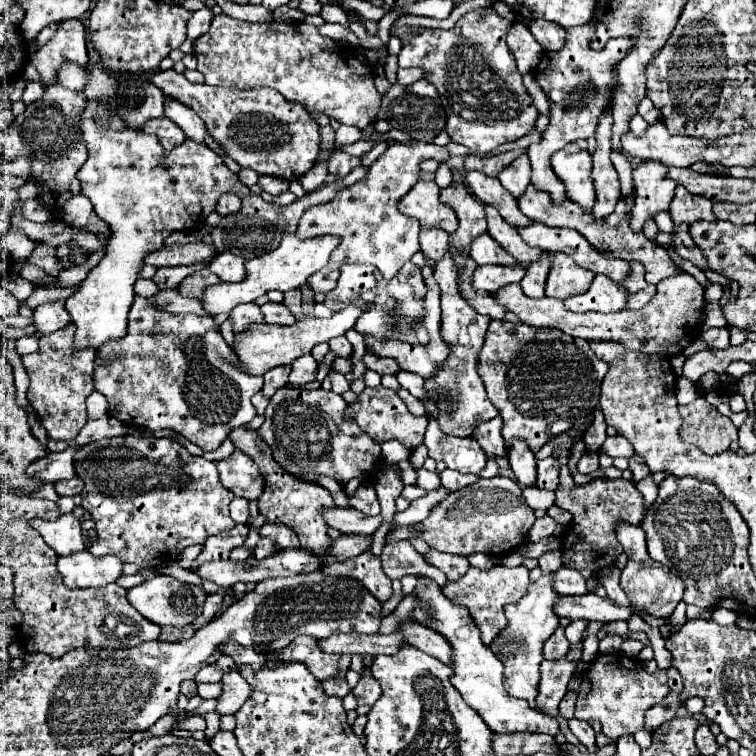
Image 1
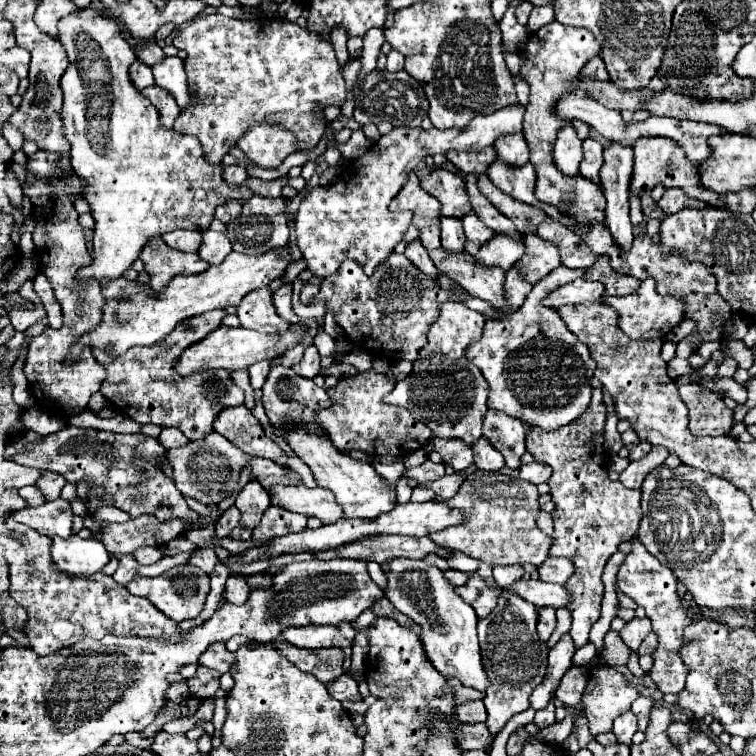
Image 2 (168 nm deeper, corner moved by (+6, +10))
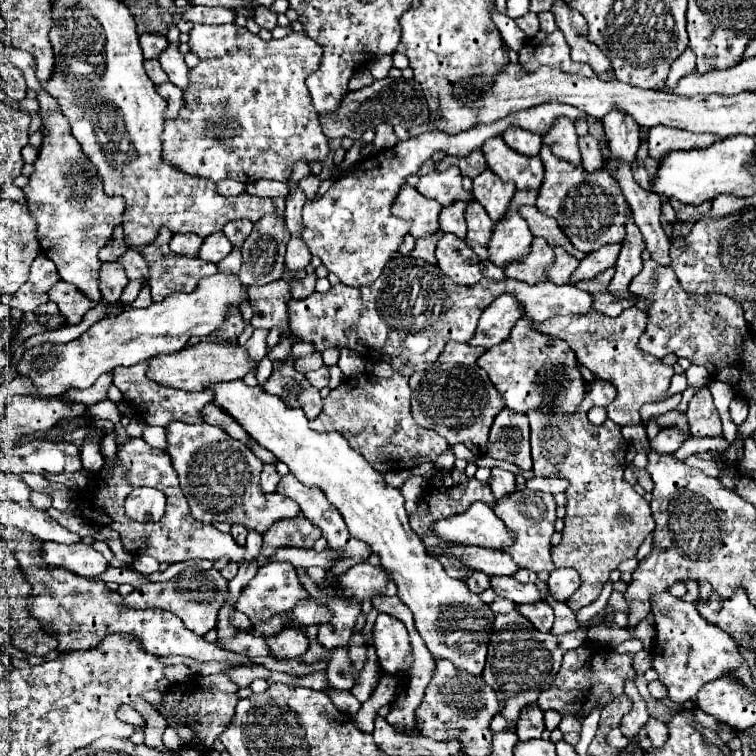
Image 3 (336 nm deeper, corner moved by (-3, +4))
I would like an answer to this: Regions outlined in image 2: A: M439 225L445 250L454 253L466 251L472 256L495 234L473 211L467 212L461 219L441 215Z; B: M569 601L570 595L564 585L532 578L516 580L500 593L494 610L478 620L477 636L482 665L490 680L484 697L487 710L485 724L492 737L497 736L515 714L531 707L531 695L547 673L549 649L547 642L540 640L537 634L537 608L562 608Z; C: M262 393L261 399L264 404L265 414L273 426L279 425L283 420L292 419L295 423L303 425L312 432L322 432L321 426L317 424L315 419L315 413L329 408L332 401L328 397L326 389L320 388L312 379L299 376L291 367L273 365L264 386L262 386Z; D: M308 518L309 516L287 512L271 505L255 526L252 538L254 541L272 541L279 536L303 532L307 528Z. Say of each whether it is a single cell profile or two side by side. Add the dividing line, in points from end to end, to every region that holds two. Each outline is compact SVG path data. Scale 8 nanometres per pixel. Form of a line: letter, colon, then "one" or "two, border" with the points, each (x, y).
A: two, border (461, 219), (460, 223), (464, 234), (464, 250)
B: two, border (506, 589), (520, 595), (537, 607)
C: one
D: one

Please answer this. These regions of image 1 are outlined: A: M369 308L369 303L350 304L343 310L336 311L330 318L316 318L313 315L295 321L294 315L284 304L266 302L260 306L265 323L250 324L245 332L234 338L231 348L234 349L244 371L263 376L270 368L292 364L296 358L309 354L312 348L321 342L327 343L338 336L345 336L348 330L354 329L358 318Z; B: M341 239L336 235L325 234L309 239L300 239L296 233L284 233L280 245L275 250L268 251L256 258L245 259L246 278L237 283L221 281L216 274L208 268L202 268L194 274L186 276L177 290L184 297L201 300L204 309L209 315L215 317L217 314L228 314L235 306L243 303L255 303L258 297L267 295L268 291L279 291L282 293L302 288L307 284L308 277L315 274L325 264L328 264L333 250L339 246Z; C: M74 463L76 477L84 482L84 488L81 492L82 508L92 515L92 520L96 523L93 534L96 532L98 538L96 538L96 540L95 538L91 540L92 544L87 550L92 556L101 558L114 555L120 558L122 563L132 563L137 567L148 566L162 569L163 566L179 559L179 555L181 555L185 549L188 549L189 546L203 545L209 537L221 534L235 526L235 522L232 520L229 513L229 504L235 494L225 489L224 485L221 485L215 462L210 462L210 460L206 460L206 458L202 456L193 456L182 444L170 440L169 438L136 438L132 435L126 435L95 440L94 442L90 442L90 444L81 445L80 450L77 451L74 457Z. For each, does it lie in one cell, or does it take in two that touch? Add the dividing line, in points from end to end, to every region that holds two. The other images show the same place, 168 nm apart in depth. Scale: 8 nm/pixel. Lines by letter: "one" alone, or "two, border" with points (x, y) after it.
A: two, border (294, 320), (290, 324), (265, 323)
B: two, border (220, 280), (218, 283), (209, 285), (203, 291), (201, 299)
C: one

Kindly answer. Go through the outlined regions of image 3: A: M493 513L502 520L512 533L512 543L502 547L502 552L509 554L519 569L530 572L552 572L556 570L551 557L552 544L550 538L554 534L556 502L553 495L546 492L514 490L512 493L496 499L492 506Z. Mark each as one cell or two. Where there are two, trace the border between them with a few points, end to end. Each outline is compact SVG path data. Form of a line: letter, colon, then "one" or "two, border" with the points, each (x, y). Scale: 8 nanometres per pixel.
A: one

